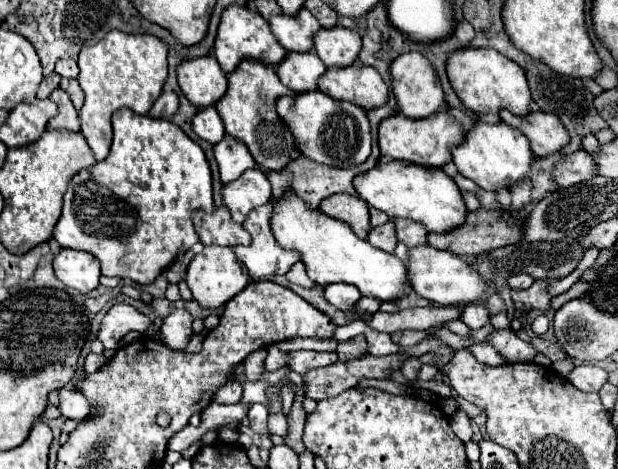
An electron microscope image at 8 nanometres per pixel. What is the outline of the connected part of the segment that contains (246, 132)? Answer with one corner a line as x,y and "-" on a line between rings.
249,59
241,61
237,71
227,77
229,77
229,89
215,103
215,109
223,119
227,135
231,135
233,139
239,139
251,151
255,163
265,173
267,171
281,171
283,167
287,167
287,163
293,159
293,155
301,155
301,153
297,149
291,129
277,115
275,101
283,95
295,97
297,93
279,81
275,67
265,65
265,63
257,63
257,61
249,61

